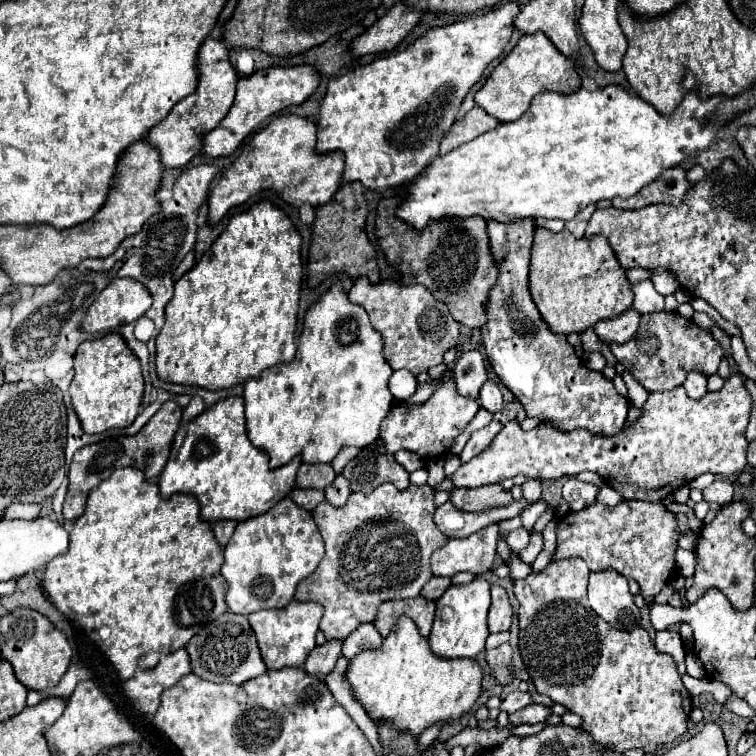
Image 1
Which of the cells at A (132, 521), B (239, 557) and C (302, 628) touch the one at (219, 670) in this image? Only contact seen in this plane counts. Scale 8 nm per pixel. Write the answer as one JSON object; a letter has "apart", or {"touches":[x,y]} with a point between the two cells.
{"A":{"touches":[204,626]},"B":{"touches":[237,613]},"C":{"touches":[256,642]}}

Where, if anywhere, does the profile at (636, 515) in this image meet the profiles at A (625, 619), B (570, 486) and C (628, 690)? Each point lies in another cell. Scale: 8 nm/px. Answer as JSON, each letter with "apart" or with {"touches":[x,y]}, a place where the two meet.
{"A":{"touches":[612,569]},"B":{"touches":[583,507]},"C":{"touches":[574,557]}}

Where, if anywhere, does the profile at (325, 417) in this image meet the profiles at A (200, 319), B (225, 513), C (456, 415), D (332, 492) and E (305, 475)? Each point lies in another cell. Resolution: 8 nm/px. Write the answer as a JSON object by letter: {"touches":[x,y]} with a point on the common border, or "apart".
{"A":{"touches":[279,362]},"B":{"touches":[261,447]},"C":{"touches":[382,419]},"D":"apart","E":{"touches":[316,462]}}

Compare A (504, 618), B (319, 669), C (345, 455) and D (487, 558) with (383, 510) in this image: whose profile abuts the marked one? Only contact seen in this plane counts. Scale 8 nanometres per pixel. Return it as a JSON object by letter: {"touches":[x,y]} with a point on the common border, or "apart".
{"A":"apart","B":{"touches":[335,637]},"C":"apart","D":{"touches":[432,554]}}

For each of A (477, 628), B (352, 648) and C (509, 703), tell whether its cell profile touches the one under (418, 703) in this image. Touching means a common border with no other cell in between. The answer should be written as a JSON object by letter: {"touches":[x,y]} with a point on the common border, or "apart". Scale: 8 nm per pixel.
{"A":{"touches":[445,657]},"B":{"touches":[367,649]},"C":"apart"}

